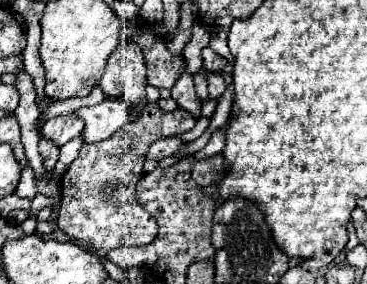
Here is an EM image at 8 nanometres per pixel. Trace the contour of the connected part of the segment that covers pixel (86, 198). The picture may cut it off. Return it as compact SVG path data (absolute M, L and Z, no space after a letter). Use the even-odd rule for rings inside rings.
M148 102L146 110L142 110L138 120L120 128L112 138L84 144L80 148L80 154L60 180L62 204L58 226L70 238L90 242L92 248L104 258L110 248L150 244L158 234L156 220L138 204L134 196L136 182L144 174L142 164L146 160L146 150L154 140L160 140L164 136L178 136L182 132L192 130L194 124L196 118L182 108L176 108L174 112L164 112L156 102ZM106 182L116 182L118 188L116 196L110 200L100 194L102 184Z

